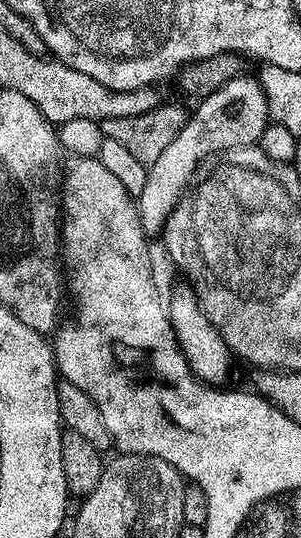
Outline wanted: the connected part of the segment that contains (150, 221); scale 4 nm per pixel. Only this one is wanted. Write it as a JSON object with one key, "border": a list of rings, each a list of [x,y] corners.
{"border":[[[248,74],[236,76],[231,82],[227,82],[222,88],[212,92],[210,96],[204,97],[198,104],[201,105],[194,112],[188,113],[183,130],[179,130],[179,134],[175,134],[175,142],[171,142],[171,146],[167,146],[167,150],[163,150],[163,154],[159,154],[159,158],[155,158],[155,162],[148,165],[147,182],[135,198],[137,217],[146,237],[160,237],[164,233],[165,223],[168,222],[169,216],[190,185],[194,183],[195,177],[198,175],[197,167],[212,152],[220,154],[228,148],[247,148],[256,145],[271,123],[268,102],[261,83],[257,78],[249,77]]]}

